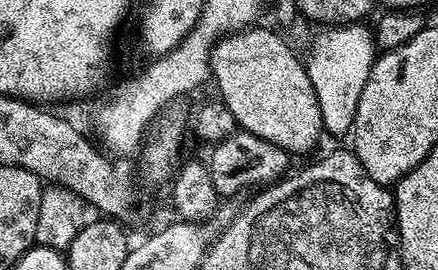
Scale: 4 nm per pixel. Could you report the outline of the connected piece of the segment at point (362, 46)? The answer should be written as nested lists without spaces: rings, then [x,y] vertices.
[[[339,24],[319,31],[310,42],[310,51],[304,54],[308,80],[316,90],[323,131],[327,135],[349,135],[354,129],[356,104],[360,104],[360,92],[364,92],[368,72],[374,66],[374,36],[371,27],[366,24]]]

